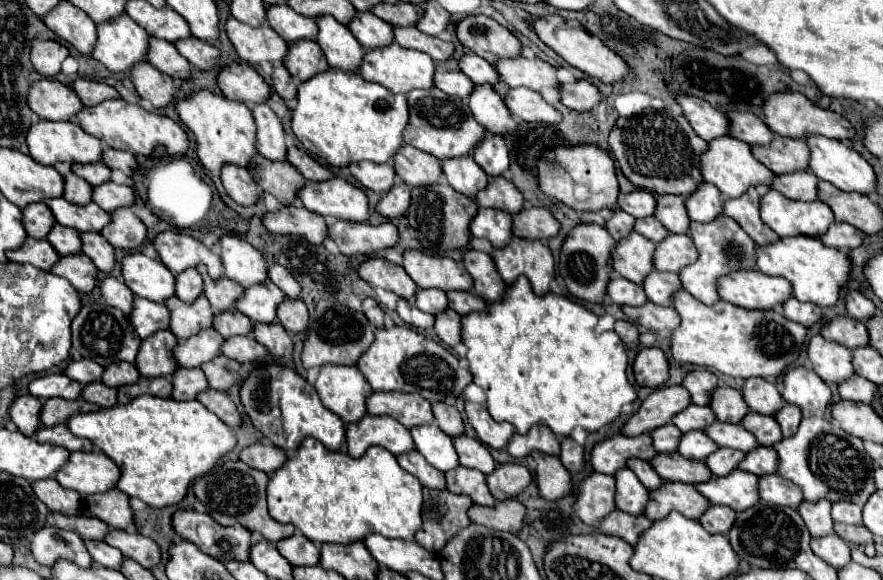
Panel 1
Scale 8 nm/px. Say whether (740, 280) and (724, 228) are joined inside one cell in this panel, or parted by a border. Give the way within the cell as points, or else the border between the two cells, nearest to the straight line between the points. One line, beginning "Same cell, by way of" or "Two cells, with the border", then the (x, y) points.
Two cells, with the border (720, 298), (720, 295), (717, 293), (716, 284), (718, 278), (721, 278), (723, 275), (732, 274), (733, 271), (738, 271), (741, 269), (757, 270)

